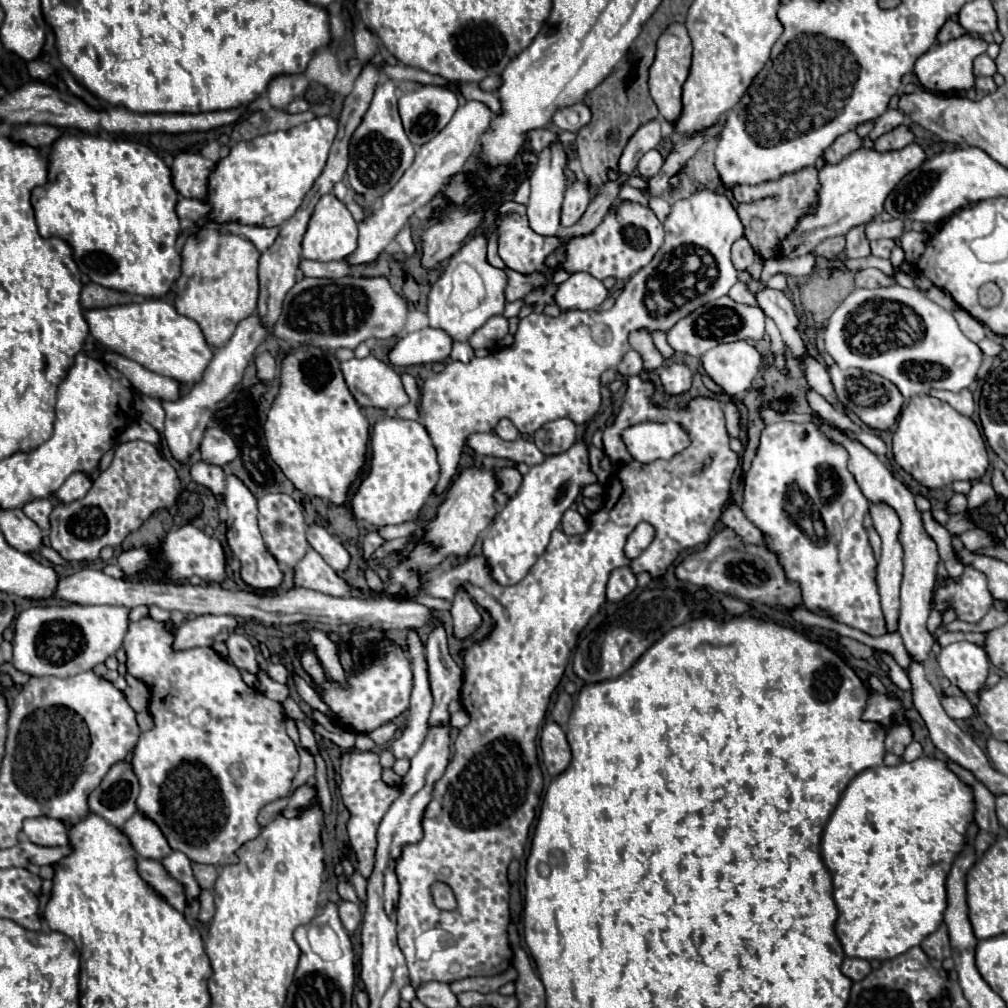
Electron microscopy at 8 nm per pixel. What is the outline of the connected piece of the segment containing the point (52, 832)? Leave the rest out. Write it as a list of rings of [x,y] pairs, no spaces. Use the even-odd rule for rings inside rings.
[[[38,817],[38,819],[24,819],[22,833],[28,841],[44,847],[66,847],[68,845],[68,833],[66,825],[52,817]]]

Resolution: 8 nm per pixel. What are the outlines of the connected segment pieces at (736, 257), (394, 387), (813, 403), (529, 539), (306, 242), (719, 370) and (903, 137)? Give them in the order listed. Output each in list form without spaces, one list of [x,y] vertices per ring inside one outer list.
[[[740,237],[738,241],[734,241],[734,245],[732,245],[732,263],[734,263],[734,267],[738,271],[744,271],[754,261],[756,261],[756,255],[754,255],[754,249],[750,247],[750,243],[744,237]]]
[[[372,355],[344,361],[342,373],[348,389],[362,407],[398,409],[410,401],[402,387],[400,375]]]
[[[810,393],[808,395],[808,403],[810,403],[810,407],[820,415],[820,417],[824,417],[824,419],[830,419],[830,421],[834,421],[834,423],[838,423],[840,427],[844,427],[844,429],[850,429],[850,431],[860,431],[844,413],[840,413],[840,411],[836,411],[824,397],[820,397],[820,395],[816,395],[816,393]]]
[[[584,439],[574,443],[570,451],[564,451],[562,455],[550,455],[540,465],[530,467],[518,493],[506,503],[506,507],[496,515],[494,523],[484,533],[484,557],[492,567],[492,577],[500,585],[516,585],[524,579],[528,569],[548,547],[550,533],[560,525],[564,511],[570,509],[582,487],[590,483],[592,477],[594,473],[590,471]]]
[[[334,193],[322,195],[322,199],[318,199],[312,211],[312,217],[308,221],[308,227],[302,239],[302,257],[314,259],[314,261],[342,261],[356,247],[358,247],[358,227],[350,211],[342,201],[336,199]]]
[[[746,341],[722,343],[704,353],[702,367],[728,395],[738,395],[752,387],[760,369],[760,353]]]
[[[902,125],[902,127],[896,127],[894,131],[888,131],[886,135],[878,137],[876,143],[874,143],[874,147],[876,147],[878,151],[902,149],[902,147],[906,147],[906,145],[912,143],[912,141],[914,141],[914,133],[912,133],[906,125]]]

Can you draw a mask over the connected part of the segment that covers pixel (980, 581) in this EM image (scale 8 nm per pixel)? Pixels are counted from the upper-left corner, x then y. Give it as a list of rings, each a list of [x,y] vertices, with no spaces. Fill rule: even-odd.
[[[966,567],[958,583],[954,583],[952,579],[948,579],[946,583],[938,581],[936,609],[946,611],[948,605],[956,609],[958,619],[978,623],[992,607],[992,595],[986,587],[986,575],[976,571],[974,567]]]

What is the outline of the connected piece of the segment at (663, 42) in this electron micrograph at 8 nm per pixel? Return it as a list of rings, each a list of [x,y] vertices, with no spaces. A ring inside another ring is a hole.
[[[672,23],[660,37],[656,43],[656,57],[654,63],[650,65],[650,95],[654,99],[654,103],[658,105],[660,115],[672,123],[680,117],[682,111],[682,85],[688,77],[688,69],[690,69],[690,57],[692,57],[692,43],[688,37],[688,31],[684,27],[684,23]]]

